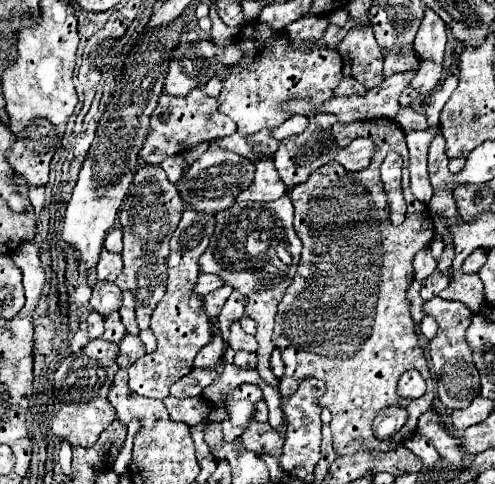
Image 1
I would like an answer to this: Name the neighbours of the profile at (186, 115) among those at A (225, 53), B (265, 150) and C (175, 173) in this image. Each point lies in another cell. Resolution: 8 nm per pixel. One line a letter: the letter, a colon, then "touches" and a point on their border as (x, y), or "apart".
A: touches (182, 95)
B: touches (224, 136)
C: touches (168, 156)

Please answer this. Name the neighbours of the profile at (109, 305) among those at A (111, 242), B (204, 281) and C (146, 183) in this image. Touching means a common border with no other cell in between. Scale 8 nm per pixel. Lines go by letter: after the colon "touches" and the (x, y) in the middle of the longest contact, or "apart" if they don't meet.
A: apart
B: apart
C: touches (117, 286)

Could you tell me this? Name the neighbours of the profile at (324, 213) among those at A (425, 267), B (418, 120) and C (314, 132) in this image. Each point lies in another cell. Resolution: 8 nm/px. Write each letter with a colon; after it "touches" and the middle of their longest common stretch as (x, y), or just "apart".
A: touches (412, 260)
B: touches (399, 126)
C: touches (309, 175)

